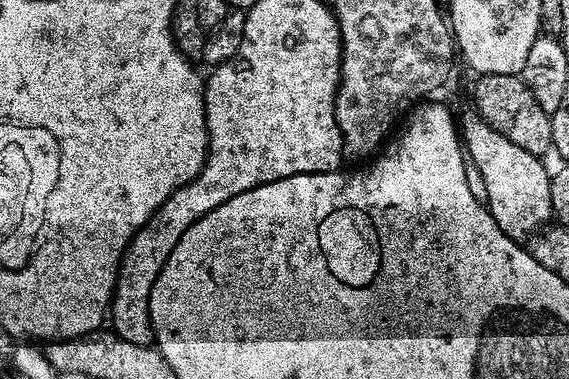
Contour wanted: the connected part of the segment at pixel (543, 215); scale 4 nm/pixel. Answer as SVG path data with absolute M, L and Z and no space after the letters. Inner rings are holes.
M469 110L465 117L460 117L459 139L467 153L468 163L479 166L483 182L487 182L484 203L495 218L499 230L518 242L528 241L534 234L540 233L553 216L549 181L551 172L541 165L542 157L533 156L523 150L523 146L515 146L515 142L503 138L503 134L496 132L473 110Z

